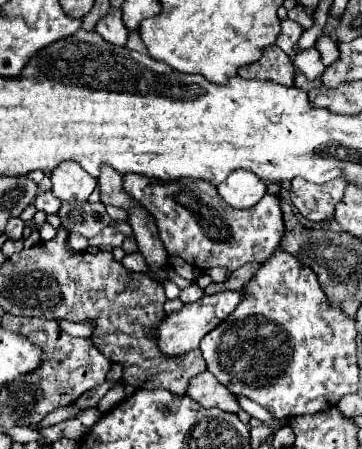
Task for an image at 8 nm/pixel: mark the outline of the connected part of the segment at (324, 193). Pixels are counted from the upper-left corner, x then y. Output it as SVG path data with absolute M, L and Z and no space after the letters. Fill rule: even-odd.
M296 177L292 179L290 199L298 207L302 217L310 221L328 221L334 217L334 207L342 199L346 185L346 177L332 179L324 185L316 185L302 177Z

